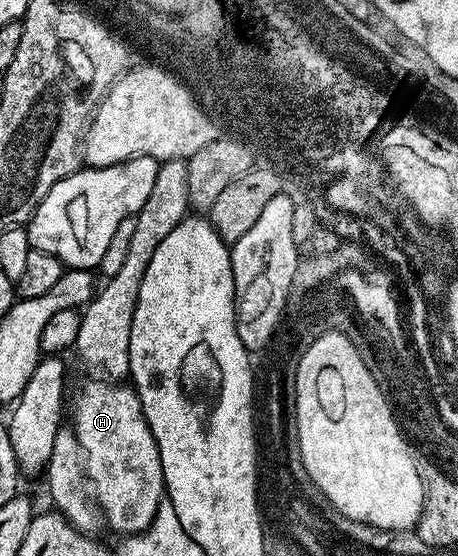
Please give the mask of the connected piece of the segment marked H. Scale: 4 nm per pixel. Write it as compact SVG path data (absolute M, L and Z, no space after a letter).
M101 377L86 378L86 383L73 399L71 426L81 446L83 471L91 484L91 495L103 512L103 519L122 536L138 535L153 524L155 513L162 499L166 498L163 461L159 457L159 445L145 420L143 405L136 391L129 385L118 385Z

